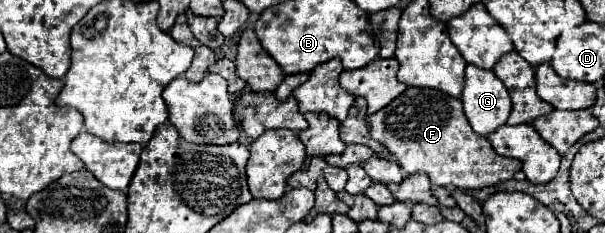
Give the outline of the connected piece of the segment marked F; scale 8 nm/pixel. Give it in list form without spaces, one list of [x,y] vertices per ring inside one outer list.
[[[406,88],[384,110],[368,116],[370,136],[394,154],[406,174],[426,172],[430,182],[444,188],[486,188],[510,180],[522,162],[494,152],[488,138],[476,134],[468,124],[462,102],[432,88]]]

